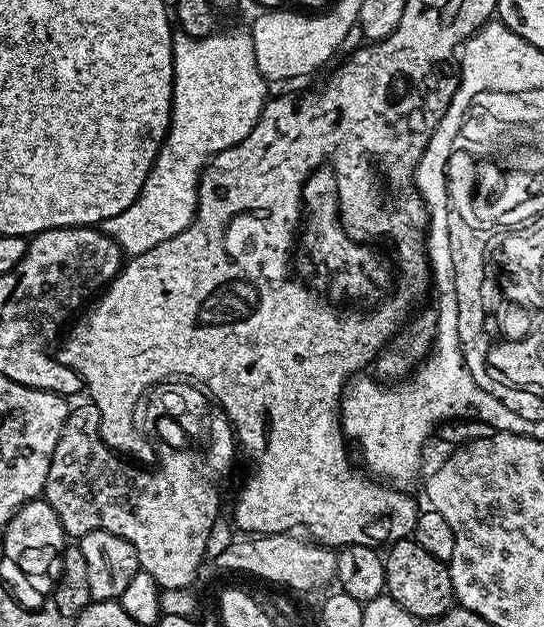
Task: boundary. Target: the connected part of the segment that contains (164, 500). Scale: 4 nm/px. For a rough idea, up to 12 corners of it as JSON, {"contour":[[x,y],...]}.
{"contour":[[150,392],[156,475],[68,410],[42,498],[78,541],[113,533],[160,589],[198,577],[218,489],[183,451],[209,399]]}

